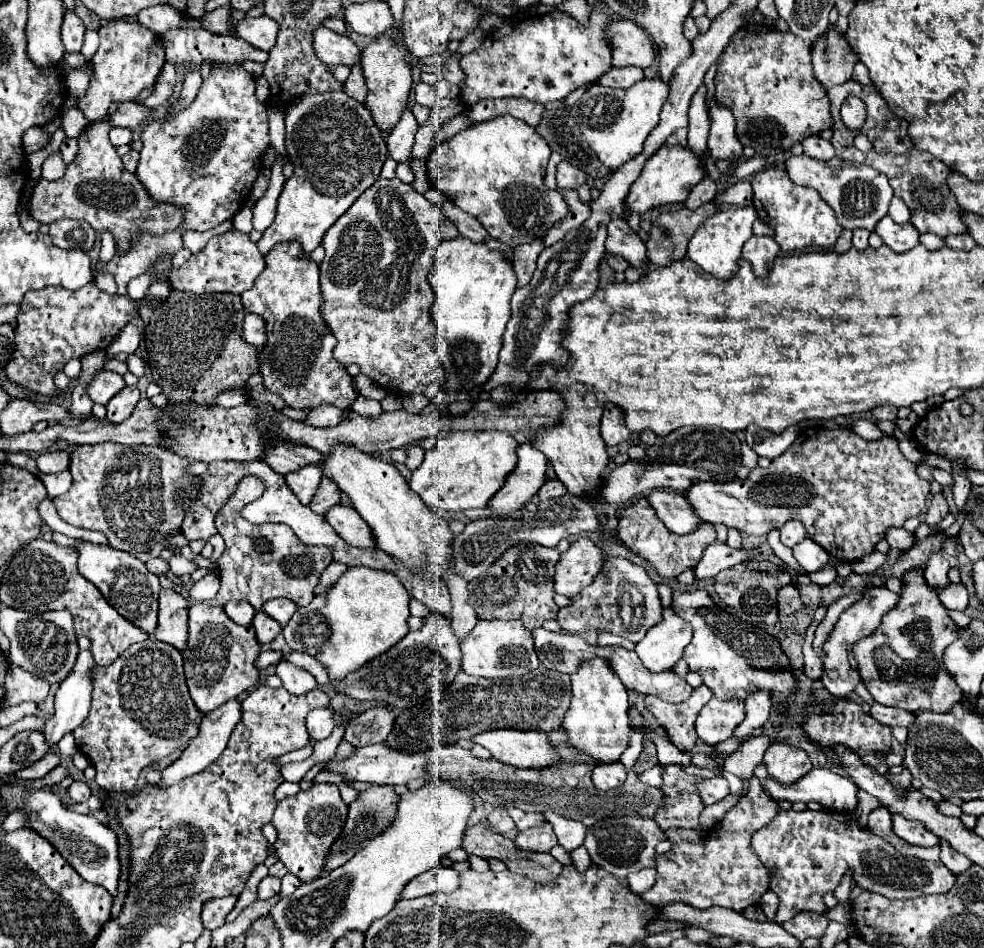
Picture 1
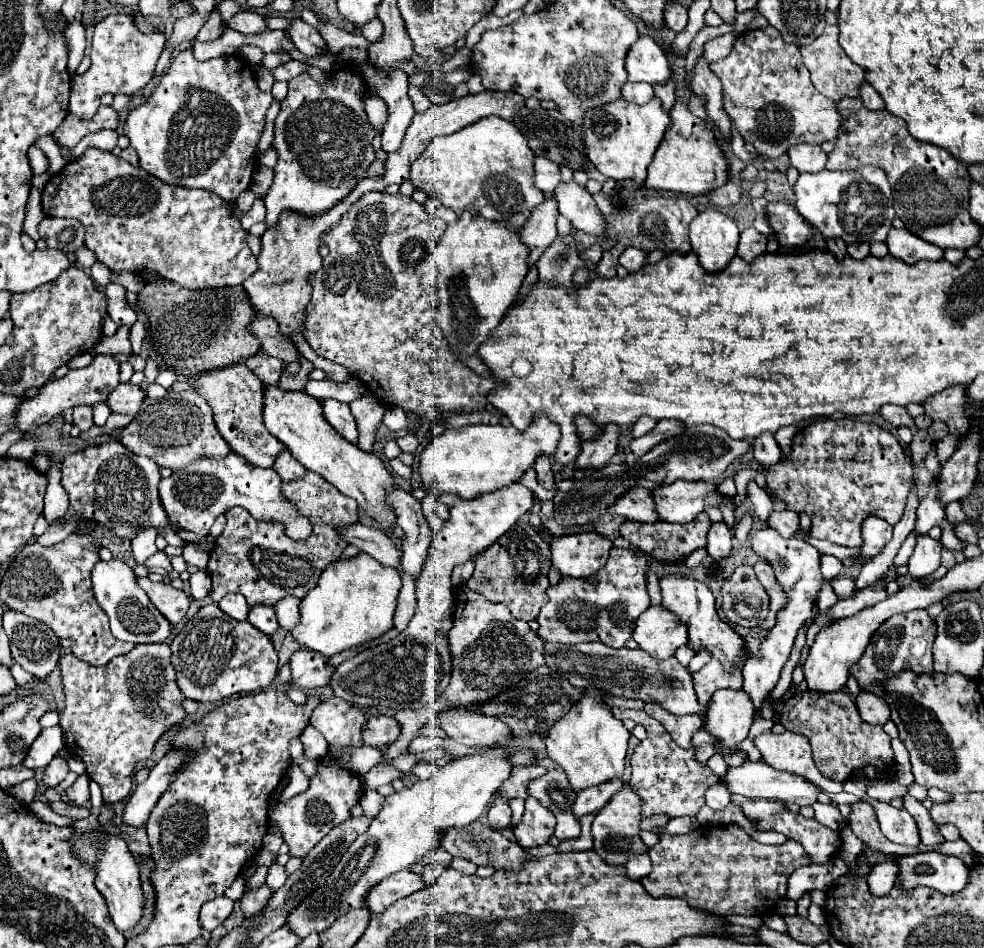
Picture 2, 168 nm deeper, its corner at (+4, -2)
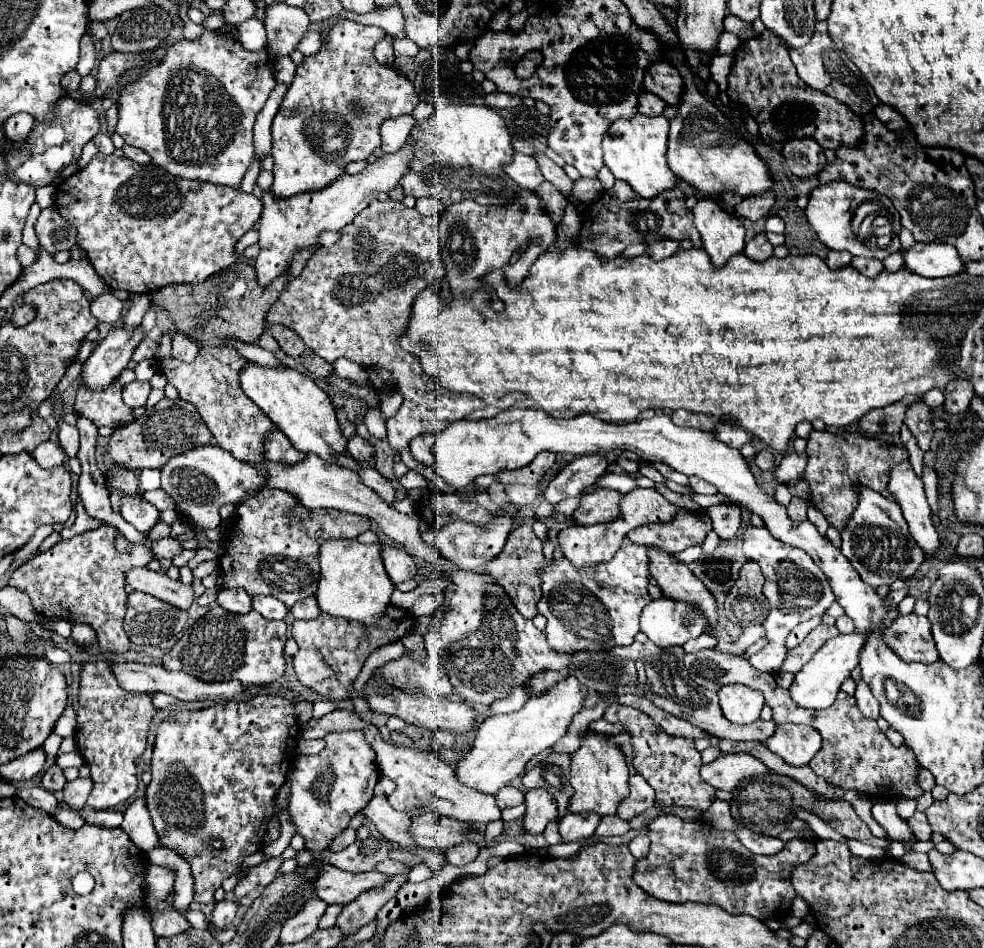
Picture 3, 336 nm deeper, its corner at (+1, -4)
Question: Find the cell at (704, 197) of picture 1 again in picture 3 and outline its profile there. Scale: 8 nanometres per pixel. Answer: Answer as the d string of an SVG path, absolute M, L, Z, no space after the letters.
M768 191L764 195L756 195L756 197L746 197L738 207L736 207L736 213L744 219L750 219L750 221L758 221L762 217L766 217L772 207L776 203L776 195L774 191Z

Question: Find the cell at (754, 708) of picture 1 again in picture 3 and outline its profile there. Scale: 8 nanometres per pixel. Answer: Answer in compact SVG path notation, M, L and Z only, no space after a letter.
M748 527L744 531L744 555L762 567L762 573L766 579L762 593L768 599L768 603L772 605L770 613L764 621L766 637L770 643L762 651L754 653L750 657L750 661L756 669L774 675L774 673L778 673L780 665L786 659L784 643L786 643L788 633L798 623L808 621L810 617L816 617L816 615L824 615L826 609L834 603L834 593L832 593L822 569L812 561L812 557L808 557L808 553L794 549L790 545L784 545L778 539L772 539L768 529L764 529L764 527Z

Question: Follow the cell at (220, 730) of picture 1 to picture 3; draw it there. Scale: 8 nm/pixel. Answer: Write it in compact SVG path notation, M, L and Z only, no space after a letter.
M142 797L132 801L132 807L126 809L122 829L128 833L132 843L142 851L150 851L150 849L158 847L160 839L158 839L158 833L152 825L150 813L146 809L146 801Z

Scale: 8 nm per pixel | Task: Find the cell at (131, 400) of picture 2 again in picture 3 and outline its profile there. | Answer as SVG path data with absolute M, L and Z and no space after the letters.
M132 381L130 385L124 387L122 399L128 407L142 407L146 405L148 393L150 393L150 381Z

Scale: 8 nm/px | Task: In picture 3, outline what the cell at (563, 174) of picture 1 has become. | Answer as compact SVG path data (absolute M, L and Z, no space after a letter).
M514 153L514 159L508 165L504 165L504 173L508 173L508 177L512 177L520 187L530 191L538 189L544 183L540 169L530 155Z

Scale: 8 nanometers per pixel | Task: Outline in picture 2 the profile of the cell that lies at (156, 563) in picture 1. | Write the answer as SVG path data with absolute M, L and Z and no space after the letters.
M149 527L149 529L137 531L137 537L131 541L131 551L133 551L137 565L145 565L145 561L157 553L155 537L157 537L157 529Z

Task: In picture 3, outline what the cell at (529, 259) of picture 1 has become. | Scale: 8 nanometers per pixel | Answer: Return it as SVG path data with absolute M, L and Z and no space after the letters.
M548 181L544 185L540 185L540 189L536 189L536 193L542 199L544 207L548 209L548 215L554 219L554 223L560 223L564 209L568 205L568 199L564 197L564 193L558 193L554 185L548 185Z

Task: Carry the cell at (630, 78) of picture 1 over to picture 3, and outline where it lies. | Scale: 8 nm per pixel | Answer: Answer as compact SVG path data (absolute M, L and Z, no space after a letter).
M642 91L640 95L638 95L638 113L644 113L644 115L652 115L652 117L656 117L656 115L662 115L662 111L664 111L664 107L666 107L666 103L660 99L660 97L656 97L656 95L652 95L652 93L648 93L648 91Z

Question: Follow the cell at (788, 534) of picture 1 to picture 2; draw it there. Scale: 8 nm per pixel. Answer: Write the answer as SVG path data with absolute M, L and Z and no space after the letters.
M773 511L769 517L769 527L775 529L783 539L789 539L799 529L799 515L793 511Z

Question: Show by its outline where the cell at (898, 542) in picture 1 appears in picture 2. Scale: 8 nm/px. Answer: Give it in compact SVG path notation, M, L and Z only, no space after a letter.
M867 517L863 521L863 545L861 545L861 559L871 559L875 557L893 537L893 527L889 523L885 523L883 519L877 517Z

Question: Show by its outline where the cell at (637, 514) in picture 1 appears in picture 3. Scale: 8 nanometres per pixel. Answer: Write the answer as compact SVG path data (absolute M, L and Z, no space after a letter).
M680 509L680 513L668 523L640 525L632 529L628 539L636 545L656 545L674 555L692 545L700 545L710 529L712 521L704 511Z

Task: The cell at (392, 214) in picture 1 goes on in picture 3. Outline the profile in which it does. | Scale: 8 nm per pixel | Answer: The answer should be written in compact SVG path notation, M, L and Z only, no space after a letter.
M374 199L360 215L356 215L356 219L350 225L338 231L340 233L338 243L334 243L332 247L320 247L320 251L316 251L310 257L304 271L298 277L294 277L288 283L288 287L282 291L282 295L276 299L276 303L268 311L266 321L270 325L280 323L290 327L302 337L306 347L310 347L314 353L318 353L322 359L330 363L334 363L340 357L346 357L362 367L378 365L388 369L396 379L396 389L404 395L404 403L398 409L398 413L392 419L386 419L386 429L388 429L386 439L390 447L402 457L402 463L408 469L424 475L430 481L432 491L452 491L444 481L440 481L440 477L436 477L436 471L428 469L426 465L418 463L412 457L408 445L416 435L440 433L440 429L446 429L448 423L470 415L476 407L482 407L484 403L476 397L470 399L466 395L452 395L450 391L444 391L434 377L424 373L420 361L398 345L398 337L406 331L406 325L410 321L410 313L412 313L410 309L416 295L424 287L442 281L446 273L444 263L440 259L436 223L438 223L436 217L422 217L416 209L408 209L400 201Z

